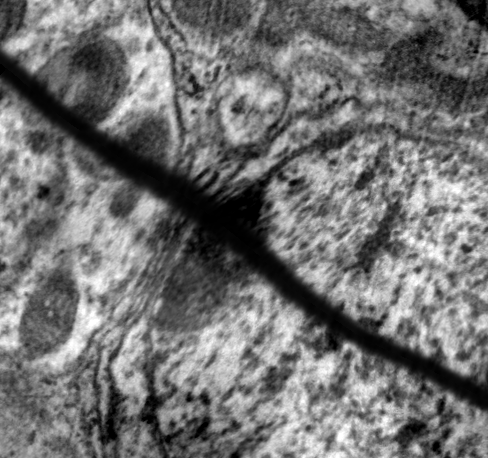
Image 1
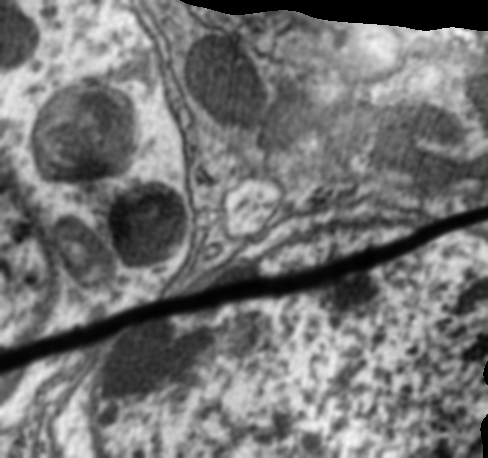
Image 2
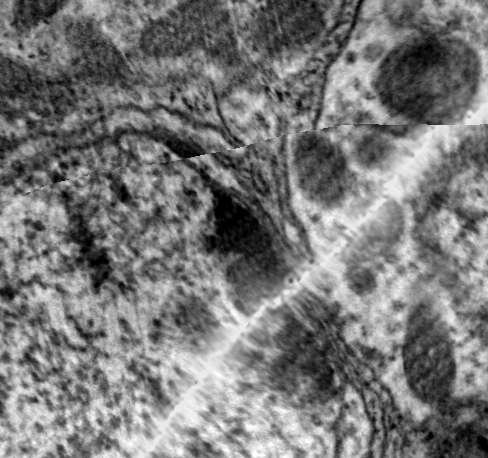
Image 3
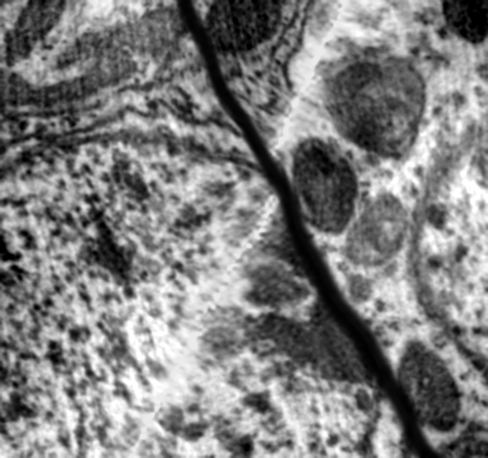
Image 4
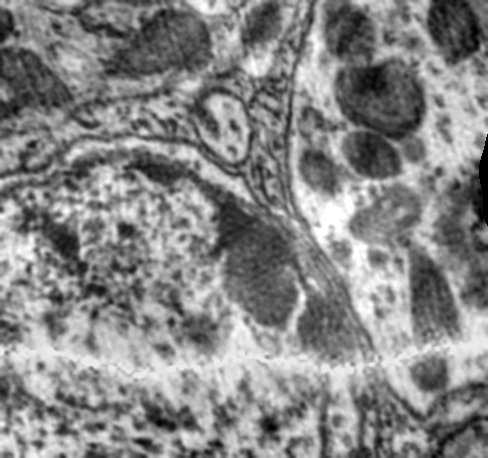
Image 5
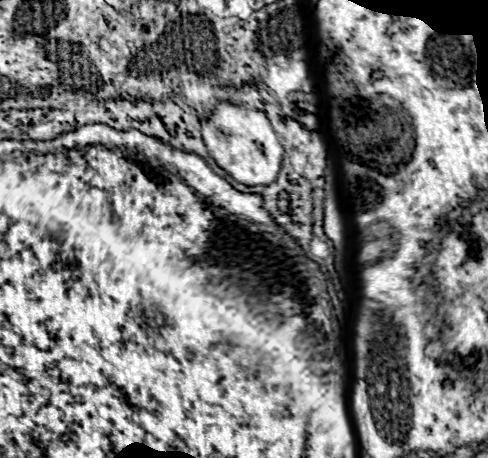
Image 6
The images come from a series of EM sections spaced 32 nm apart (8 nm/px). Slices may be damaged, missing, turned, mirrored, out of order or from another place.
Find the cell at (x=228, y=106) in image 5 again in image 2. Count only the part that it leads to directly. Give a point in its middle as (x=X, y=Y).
(x=247, y=209)

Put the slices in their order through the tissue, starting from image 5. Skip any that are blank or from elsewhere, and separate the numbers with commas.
5, 6, 3, 1, 4, 2

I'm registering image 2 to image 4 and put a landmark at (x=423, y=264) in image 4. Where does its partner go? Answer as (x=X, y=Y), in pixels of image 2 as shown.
(x=41, y=282)

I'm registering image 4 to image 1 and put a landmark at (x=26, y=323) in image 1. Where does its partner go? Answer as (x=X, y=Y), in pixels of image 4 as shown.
(x=450, y=389)

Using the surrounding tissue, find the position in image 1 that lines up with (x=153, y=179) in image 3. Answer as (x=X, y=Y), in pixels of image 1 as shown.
(x=336, y=168)

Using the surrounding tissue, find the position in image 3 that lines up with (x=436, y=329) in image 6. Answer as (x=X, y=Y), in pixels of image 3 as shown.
(x=463, y=291)

